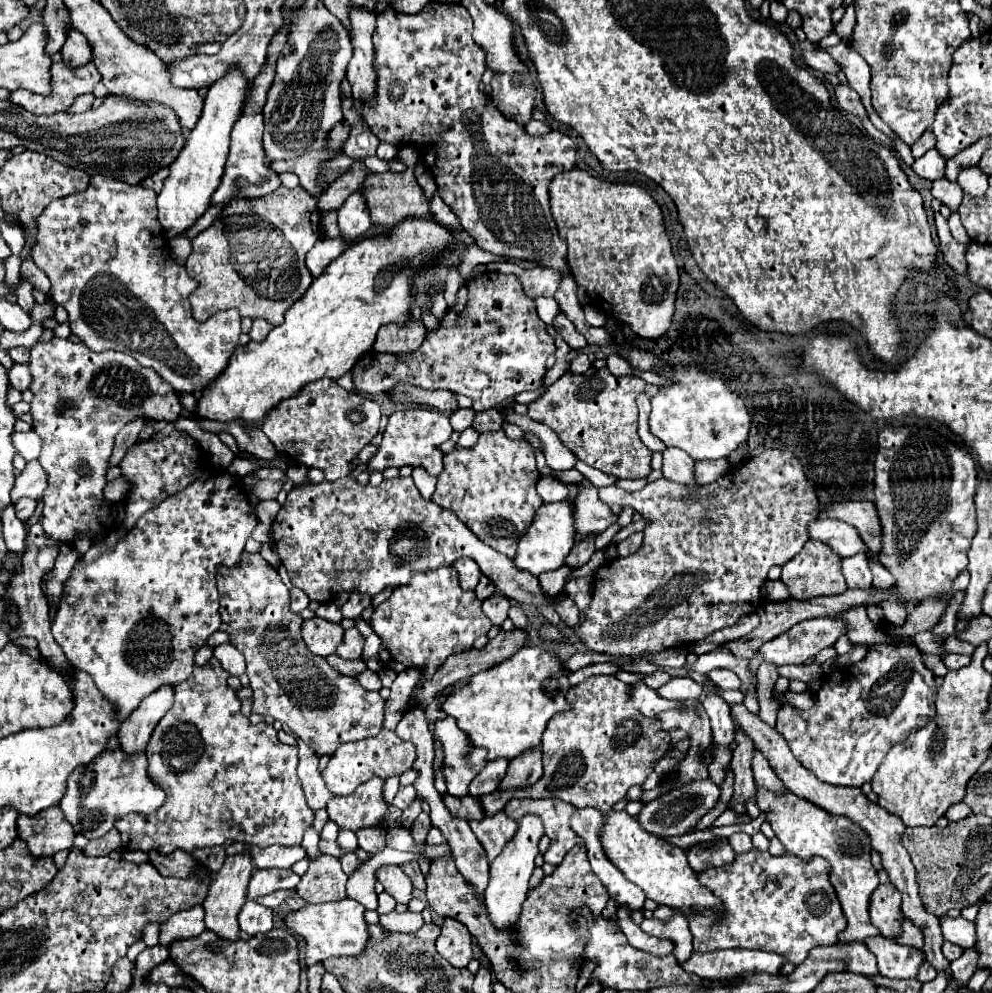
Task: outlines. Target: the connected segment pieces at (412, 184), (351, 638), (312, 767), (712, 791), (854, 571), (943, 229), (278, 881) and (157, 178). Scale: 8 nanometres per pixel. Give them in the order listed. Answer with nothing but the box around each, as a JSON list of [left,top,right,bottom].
[[361,147,429,227],[337,627,365,659],[295,735,331,811],[637,777,721,837],[841,555,871,589],[935,211,967,273],[247,869,301,901],[141,167,169,193]]

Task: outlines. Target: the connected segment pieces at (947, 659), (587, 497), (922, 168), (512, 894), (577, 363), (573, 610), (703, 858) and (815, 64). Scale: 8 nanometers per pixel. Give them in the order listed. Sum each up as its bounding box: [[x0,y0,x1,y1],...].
[[943,653,971,669],[575,487,617,541],[911,149,945,179],[485,817,543,945],[567,353,591,375],[555,593,579,629],[687,837,735,873],[803,49,843,75]]

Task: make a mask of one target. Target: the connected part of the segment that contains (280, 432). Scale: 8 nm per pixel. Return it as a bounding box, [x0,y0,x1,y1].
[263,379,381,481]

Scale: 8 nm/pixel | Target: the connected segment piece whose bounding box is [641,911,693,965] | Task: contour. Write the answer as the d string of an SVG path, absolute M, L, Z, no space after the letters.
M675 911L669 921L645 919L641 923L641 929L647 935L663 937L663 939L673 941L673 945L675 945L673 955L675 955L675 959L677 959L679 965L691 957L691 953L693 953L693 947L691 947L691 931L689 931L689 925L687 925L687 917L683 913Z

